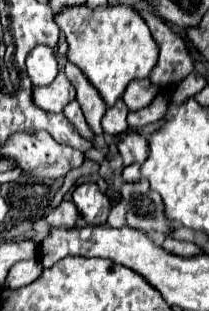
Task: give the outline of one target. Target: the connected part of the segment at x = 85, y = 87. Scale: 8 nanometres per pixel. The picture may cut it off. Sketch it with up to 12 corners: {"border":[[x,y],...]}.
{"border":[[73,62],[64,73],[77,88],[89,126],[97,132],[97,146],[105,146],[99,122],[105,106],[97,88]]}

